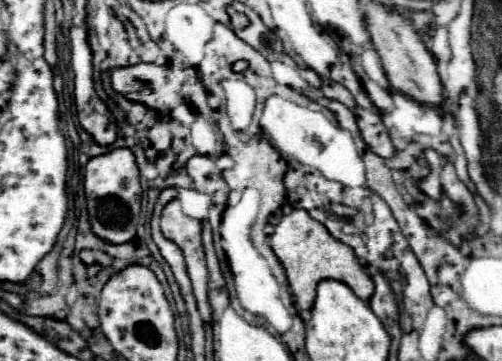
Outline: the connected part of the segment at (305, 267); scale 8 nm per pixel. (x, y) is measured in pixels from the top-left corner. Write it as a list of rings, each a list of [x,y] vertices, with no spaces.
[[[293,210],[279,220],[279,224],[275,226],[275,232],[271,234],[271,248],[285,268],[289,290],[295,298],[297,310],[309,310],[313,306],[313,300],[315,300],[313,278],[315,278],[315,286],[325,278],[339,280],[349,288],[353,288],[353,292],[361,300],[369,300],[373,294],[373,288],[375,288],[373,280],[363,270],[353,250],[347,244],[335,240],[329,234],[329,230],[321,222],[313,220],[305,210]]]

